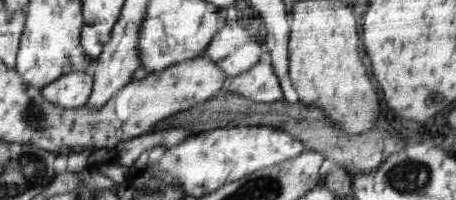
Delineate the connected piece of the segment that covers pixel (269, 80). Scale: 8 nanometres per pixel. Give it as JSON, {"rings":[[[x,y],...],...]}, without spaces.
{"rings":[[[266,49],[261,60],[252,69],[234,77],[227,77],[223,89],[261,105],[284,99],[279,79],[273,70],[272,58]]]}

